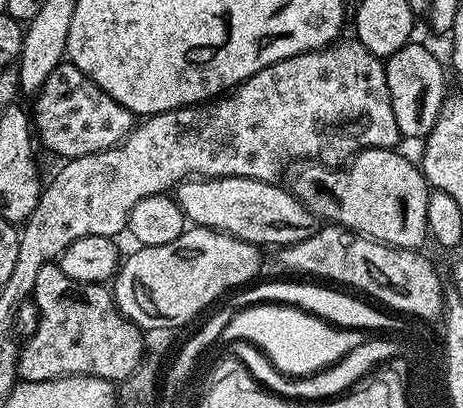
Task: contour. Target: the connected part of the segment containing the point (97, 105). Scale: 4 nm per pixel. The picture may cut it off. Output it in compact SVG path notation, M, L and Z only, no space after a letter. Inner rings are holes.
M69 60L62 61L53 72L49 73L49 78L34 95L33 101L35 101L33 128L37 133L38 141L40 143L43 141L53 153L60 154L60 159L63 160L89 156L93 152L118 146L137 125L136 115L132 114L129 108L117 104L117 100L113 100L109 92L97 88L97 84L93 84L93 80L89 80L89 76L85 76L85 72L81 72Z

